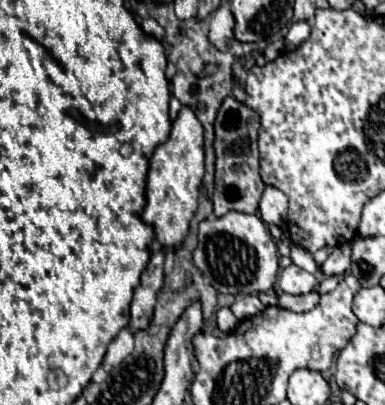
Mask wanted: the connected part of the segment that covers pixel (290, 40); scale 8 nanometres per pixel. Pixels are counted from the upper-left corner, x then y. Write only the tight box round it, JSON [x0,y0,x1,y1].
[285,22,309,50]

